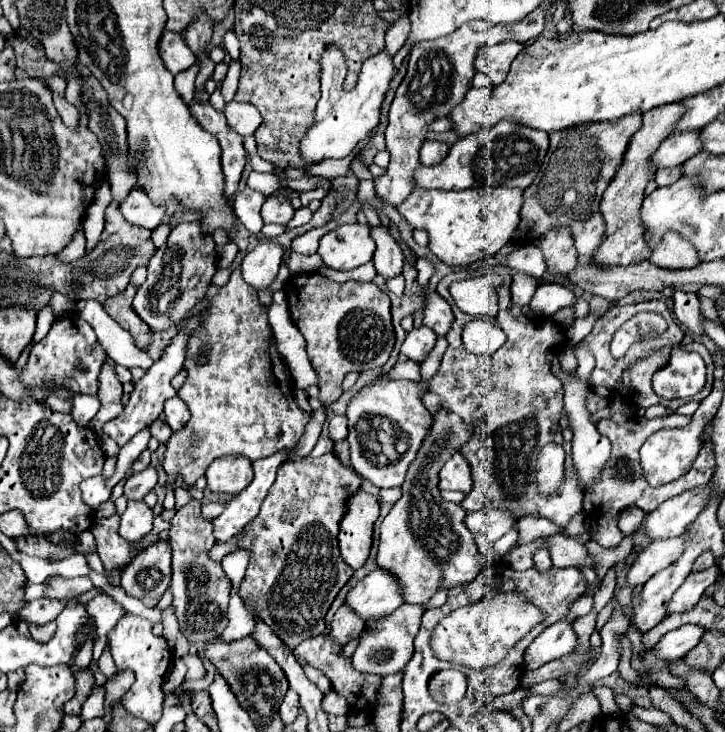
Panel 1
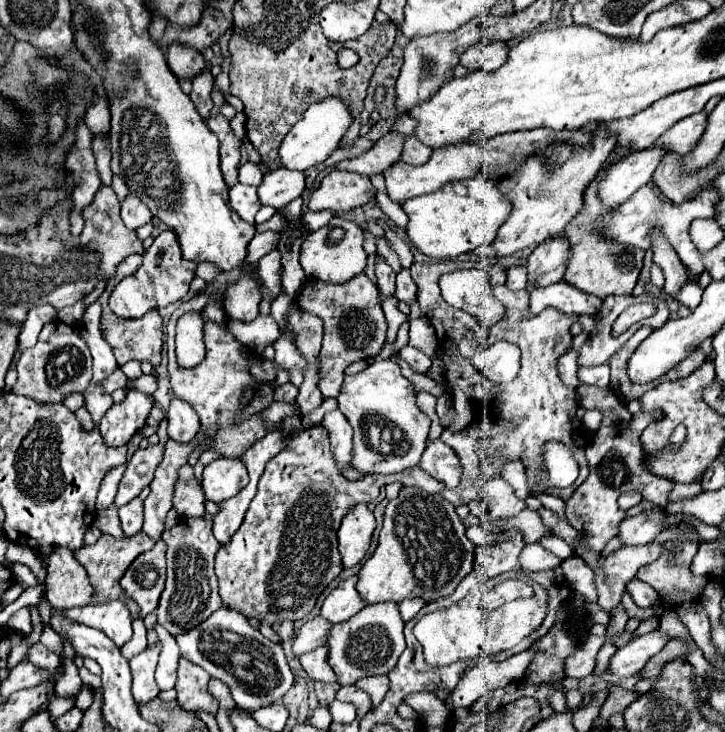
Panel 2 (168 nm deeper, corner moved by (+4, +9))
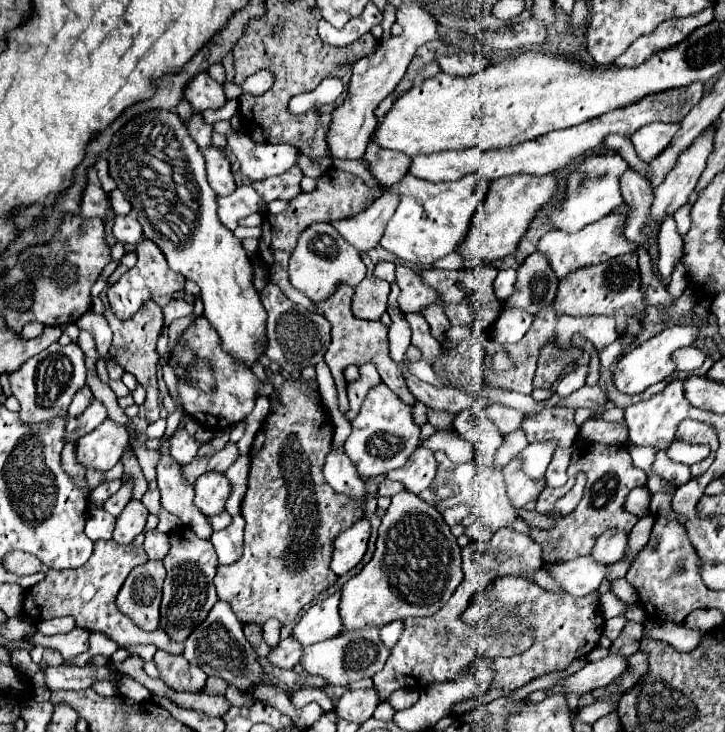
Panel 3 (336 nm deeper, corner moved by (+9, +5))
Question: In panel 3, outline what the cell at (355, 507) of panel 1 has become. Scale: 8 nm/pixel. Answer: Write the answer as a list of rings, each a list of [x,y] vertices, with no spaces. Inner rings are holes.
[[[359,519],[349,529],[337,535],[333,543],[335,551],[331,561],[331,571],[335,575],[345,575],[363,559],[367,551],[369,535],[371,535],[371,523],[367,519]]]

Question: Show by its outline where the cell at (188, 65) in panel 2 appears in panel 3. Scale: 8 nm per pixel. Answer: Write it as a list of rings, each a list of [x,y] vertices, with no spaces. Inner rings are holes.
[[[201,71],[197,73],[185,87],[183,97],[193,105],[195,111],[205,111],[205,109],[215,109],[225,103],[225,93],[223,87],[209,77],[209,73]]]

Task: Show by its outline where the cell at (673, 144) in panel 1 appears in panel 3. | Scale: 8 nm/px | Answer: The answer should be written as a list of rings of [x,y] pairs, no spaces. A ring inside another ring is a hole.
[[[611,151],[583,159],[581,165],[567,177],[565,201],[551,215],[553,227],[563,229],[563,231],[579,231],[585,225],[609,215],[621,203],[625,203],[623,195],[621,195],[621,175],[627,169],[629,169],[629,165],[625,163],[625,159]]]

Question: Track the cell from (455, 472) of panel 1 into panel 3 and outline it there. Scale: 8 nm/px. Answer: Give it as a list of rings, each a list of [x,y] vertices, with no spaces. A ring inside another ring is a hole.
[[[417,447],[417,451],[409,457],[409,463],[405,463],[405,467],[397,471],[389,471],[387,479],[403,483],[407,491],[419,495],[433,483],[435,475],[437,475],[437,461],[433,457],[433,451],[427,447]]]

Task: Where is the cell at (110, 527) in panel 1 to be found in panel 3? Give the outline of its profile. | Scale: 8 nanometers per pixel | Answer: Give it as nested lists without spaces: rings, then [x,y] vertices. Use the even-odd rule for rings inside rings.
[[[109,539],[109,541],[95,541],[93,555],[89,557],[89,561],[83,567],[77,567],[77,569],[71,569],[71,571],[49,569],[45,579],[25,593],[25,611],[23,613],[27,617],[35,619],[35,621],[71,615],[71,617],[75,617],[79,627],[89,629],[89,631],[101,631],[107,637],[111,637],[119,647],[153,643],[153,645],[157,645],[163,651],[181,655],[183,643],[171,641],[165,635],[165,631],[161,631],[161,629],[155,629],[155,631],[139,629],[115,605],[115,597],[117,597],[123,581],[131,573],[131,569],[137,567],[137,565],[143,565],[145,561],[147,561],[147,555],[145,555],[143,547],[119,545],[113,539]]]

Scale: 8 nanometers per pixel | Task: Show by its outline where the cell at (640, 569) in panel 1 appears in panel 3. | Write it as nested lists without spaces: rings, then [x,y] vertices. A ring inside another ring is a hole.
[[[591,555],[577,557],[569,563],[555,563],[549,573],[573,597],[585,597],[589,593],[595,593],[599,585],[607,581],[607,565],[597,563]]]

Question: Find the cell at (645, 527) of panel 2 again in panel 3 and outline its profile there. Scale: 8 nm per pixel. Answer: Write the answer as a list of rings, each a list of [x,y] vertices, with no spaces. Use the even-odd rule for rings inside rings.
[[[607,529],[595,543],[591,557],[599,559],[605,565],[611,565],[619,559],[623,559],[625,549],[627,549],[627,541],[629,541],[629,533],[621,531],[621,529]]]

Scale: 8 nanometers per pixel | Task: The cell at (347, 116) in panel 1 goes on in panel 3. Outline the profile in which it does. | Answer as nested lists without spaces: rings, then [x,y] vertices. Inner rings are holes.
[[[233,131],[227,135],[227,145],[241,163],[243,175],[251,179],[267,179],[271,175],[283,175],[289,167],[297,165],[301,155],[299,147],[281,145],[253,145],[253,141],[241,133]]]

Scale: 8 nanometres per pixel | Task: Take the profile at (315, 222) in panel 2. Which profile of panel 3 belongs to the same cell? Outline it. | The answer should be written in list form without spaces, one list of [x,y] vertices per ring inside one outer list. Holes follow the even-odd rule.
[[[391,187],[383,191],[383,195],[365,211],[361,211],[353,219],[333,221],[330,224],[359,251],[365,253],[371,247],[375,247],[393,215],[393,209],[397,207],[399,195],[393,193]]]

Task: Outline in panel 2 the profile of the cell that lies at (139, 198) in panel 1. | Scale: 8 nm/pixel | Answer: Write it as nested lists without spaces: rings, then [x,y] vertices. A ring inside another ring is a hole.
[[[128,195],[124,201],[122,201],[122,207],[120,207],[120,217],[124,221],[124,225],[132,231],[136,231],[138,227],[146,225],[150,219],[152,219],[152,213],[150,209],[136,197],[136,195]]]

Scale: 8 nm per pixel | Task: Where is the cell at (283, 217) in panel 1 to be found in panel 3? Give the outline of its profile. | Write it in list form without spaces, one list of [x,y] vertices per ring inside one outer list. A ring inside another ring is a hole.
[[[299,167],[289,169],[285,175],[279,177],[269,177],[263,181],[255,181],[253,189],[263,197],[265,203],[271,203],[275,199],[283,199],[283,201],[291,201],[301,193],[301,179],[303,173]]]

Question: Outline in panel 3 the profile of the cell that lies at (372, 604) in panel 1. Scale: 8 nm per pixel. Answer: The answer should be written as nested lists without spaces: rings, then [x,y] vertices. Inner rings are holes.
[[[335,591],[325,601],[319,601],[309,611],[305,611],[299,623],[293,627],[293,637],[307,647],[337,635],[341,631],[339,599],[341,593]]]

